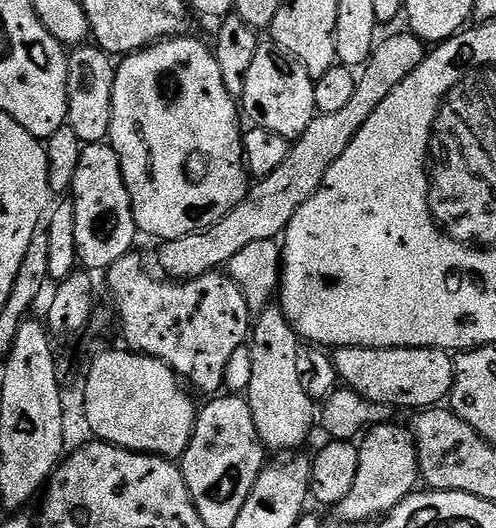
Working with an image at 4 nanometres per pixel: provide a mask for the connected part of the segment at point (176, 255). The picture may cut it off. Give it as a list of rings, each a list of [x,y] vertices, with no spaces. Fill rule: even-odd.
[[[404,29],[401,35],[388,35],[385,39],[383,36],[359,72],[354,97],[350,97],[350,102],[339,113],[317,114],[310,121],[306,133],[302,133],[289,146],[286,161],[282,161],[274,173],[253,182],[244,200],[234,205],[234,209],[230,209],[230,213],[213,227],[205,227],[202,231],[165,242],[161,246],[164,248],[160,251],[159,270],[177,281],[197,279],[208,271],[223,268],[251,242],[283,236],[294,213],[298,213],[298,209],[302,209],[302,205],[306,205],[306,201],[310,201],[310,197],[322,185],[330,165],[334,165],[334,161],[346,153],[346,145],[350,145],[358,129],[362,129],[366,117],[370,117],[370,113],[374,113],[374,109],[386,101],[394,85],[402,85],[402,81],[406,81],[406,77],[418,69],[425,54],[424,40],[412,34],[411,30]]]

